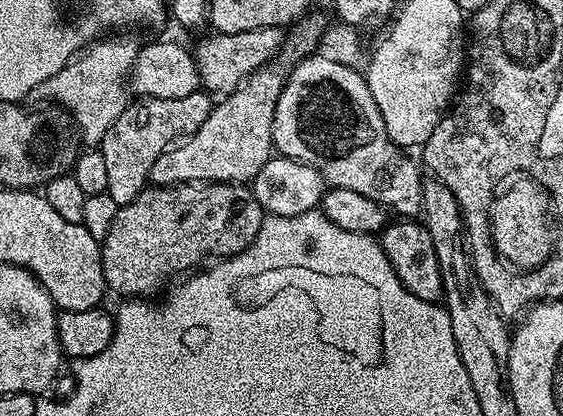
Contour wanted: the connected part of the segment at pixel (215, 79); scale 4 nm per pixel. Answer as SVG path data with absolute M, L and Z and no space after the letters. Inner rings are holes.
M280 27L253 28L249 32L208 33L208 38L193 46L195 63L199 65L199 80L207 92L230 92L255 71L267 66L282 50L285 34Z

